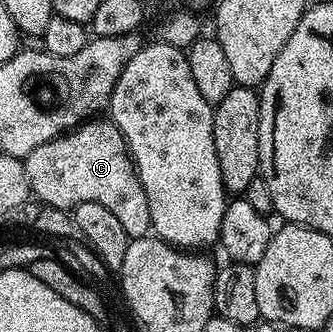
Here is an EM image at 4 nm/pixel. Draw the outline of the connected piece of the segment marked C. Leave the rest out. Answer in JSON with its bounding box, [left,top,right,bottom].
[23,120,153,239]

